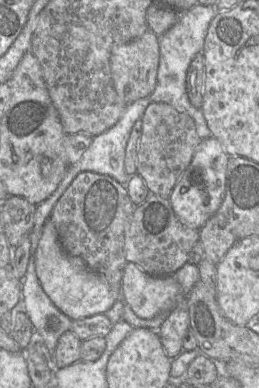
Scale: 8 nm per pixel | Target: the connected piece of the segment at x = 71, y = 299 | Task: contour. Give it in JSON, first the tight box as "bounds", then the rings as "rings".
{"bounds":[35,219,122,320],"rings":[[[50,219],[45,221],[42,229],[36,249],[35,269],[44,292],[71,320],[104,314],[117,299],[122,299],[120,294],[112,293],[103,275],[91,270],[81,258],[70,256],[63,250]]]}

